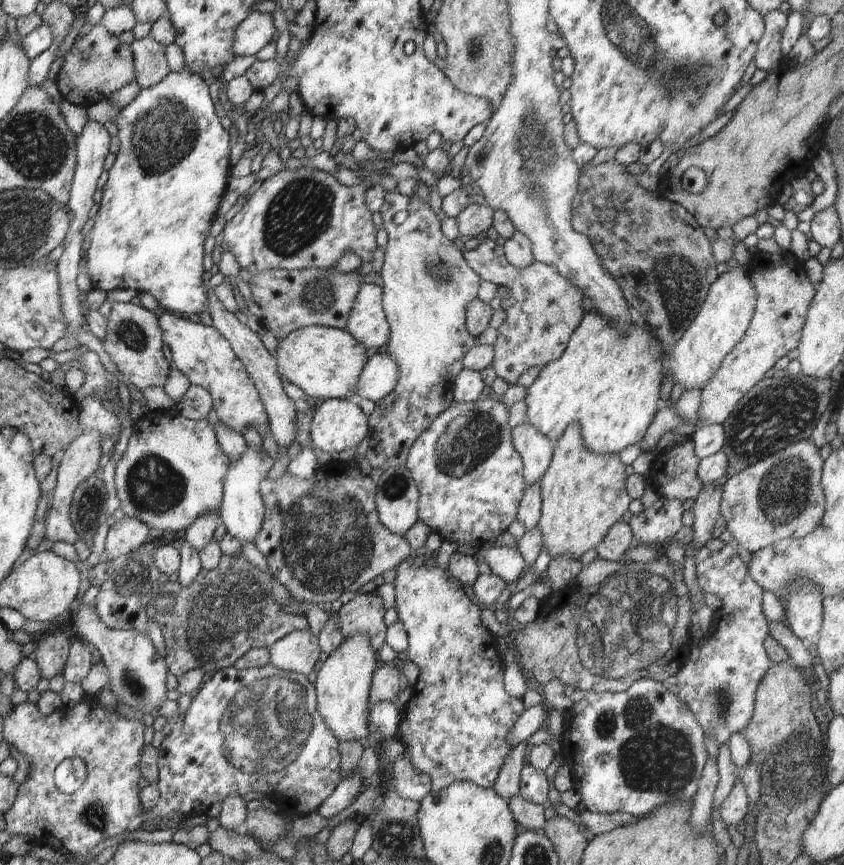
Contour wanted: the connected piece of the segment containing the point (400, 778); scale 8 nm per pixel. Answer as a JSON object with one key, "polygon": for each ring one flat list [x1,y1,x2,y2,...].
{"polygon":[[406,751,402,752,402,756,392,766,392,776,394,776,396,794,404,800,420,803,431,792,430,776,418,772,412,766]]}

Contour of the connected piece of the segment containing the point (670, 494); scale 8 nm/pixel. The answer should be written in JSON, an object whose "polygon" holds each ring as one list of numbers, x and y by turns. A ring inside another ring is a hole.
{"polygon":[[691,440,684,444,680,444,664,452,666,458,662,462,662,468,660,467,658,471,652,472,650,481,653,483,659,496,666,498,666,500,674,500,675,498,680,500,680,502,685,502,687,499,696,500,704,482,698,478,698,466,700,465,700,459,696,457,695,445]]}

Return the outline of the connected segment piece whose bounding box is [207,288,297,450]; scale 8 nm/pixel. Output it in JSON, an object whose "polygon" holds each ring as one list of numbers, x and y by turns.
{"polygon":[[208,289,208,308,210,308,210,318,213,321,213,328,216,328,230,344,234,354,244,368,246,368,247,374,252,378,258,394,260,394,260,400,264,402,266,406,266,414,268,414,270,431,276,440,276,444,280,448,290,448,290,446,296,441,296,408,295,402,288,398,284,388,282,386,281,378,278,376,276,368,276,358,266,350,262,340,259,338,258,333,252,332,248,326,241,324,236,319,234,314,231,314,222,306,222,302,214,296,212,289]]}

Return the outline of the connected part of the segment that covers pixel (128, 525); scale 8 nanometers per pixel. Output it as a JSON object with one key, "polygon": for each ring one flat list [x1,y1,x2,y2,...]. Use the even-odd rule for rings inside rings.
{"polygon":[[126,517,117,523,113,522,106,536,104,559,113,562,148,547,150,534,148,526,134,518]]}

